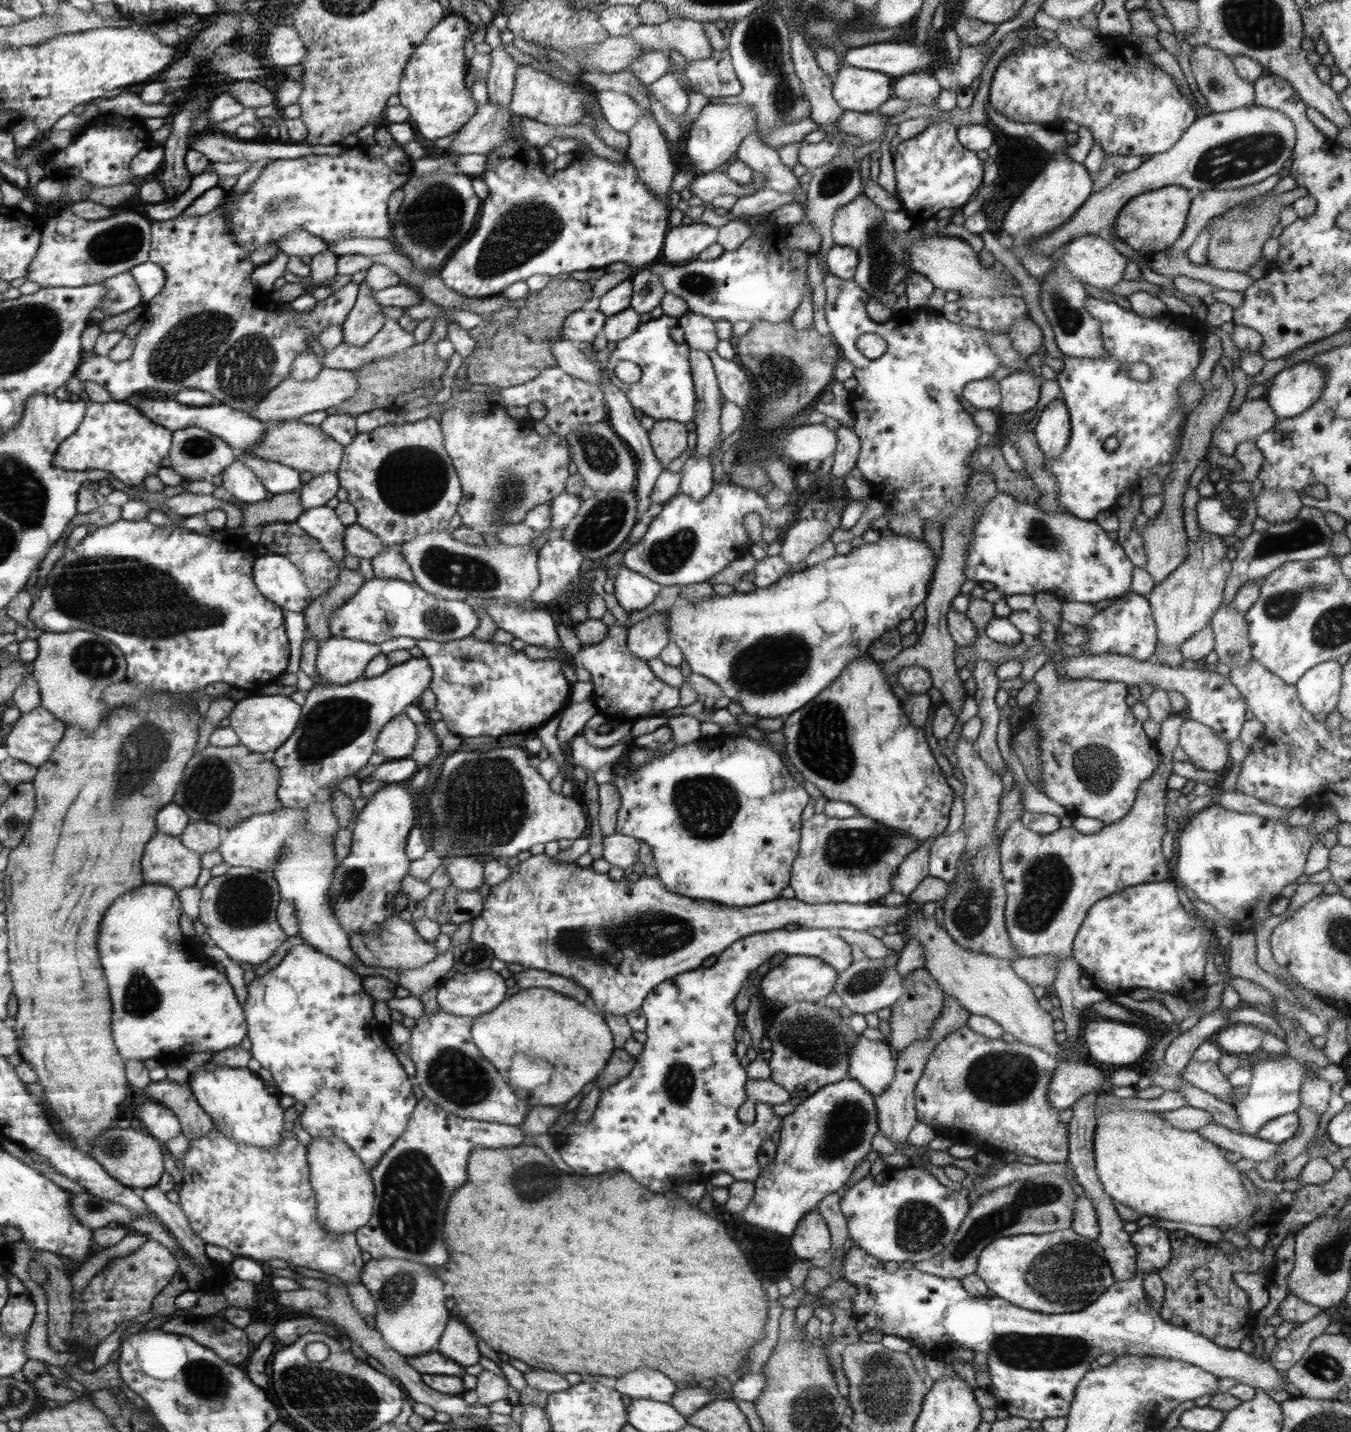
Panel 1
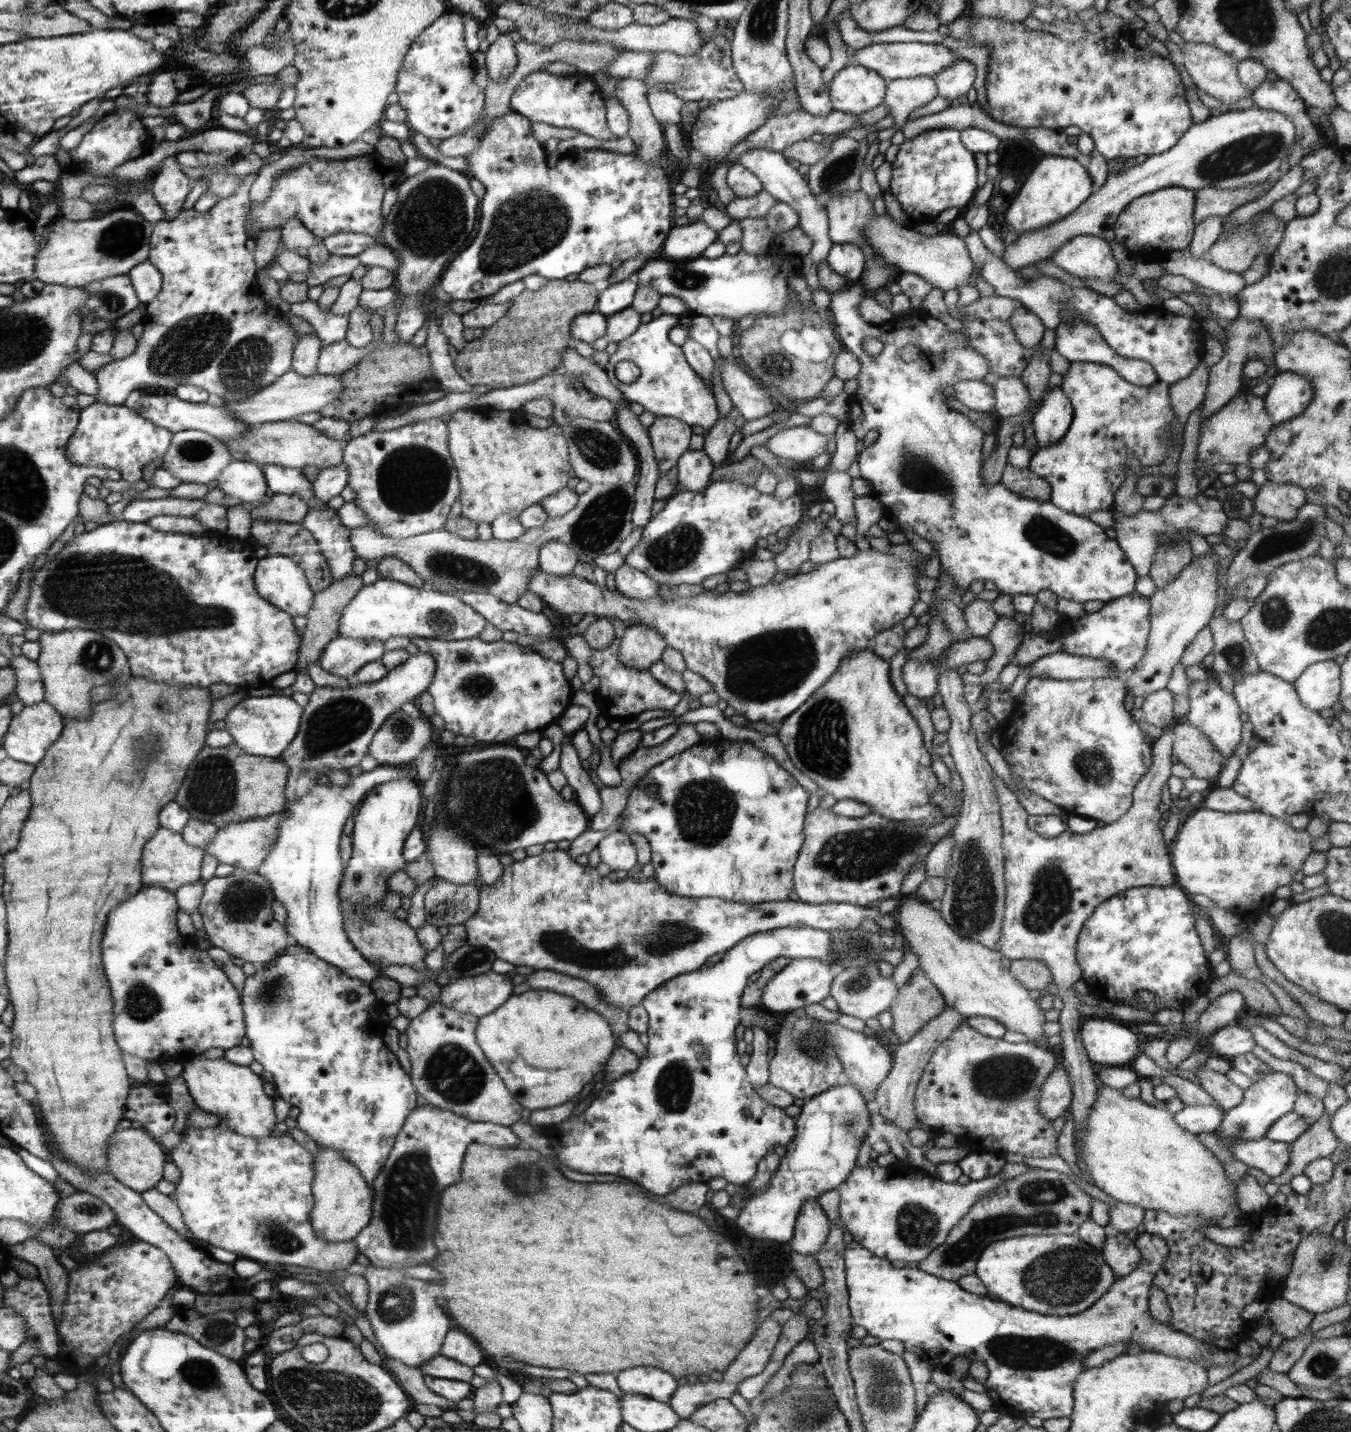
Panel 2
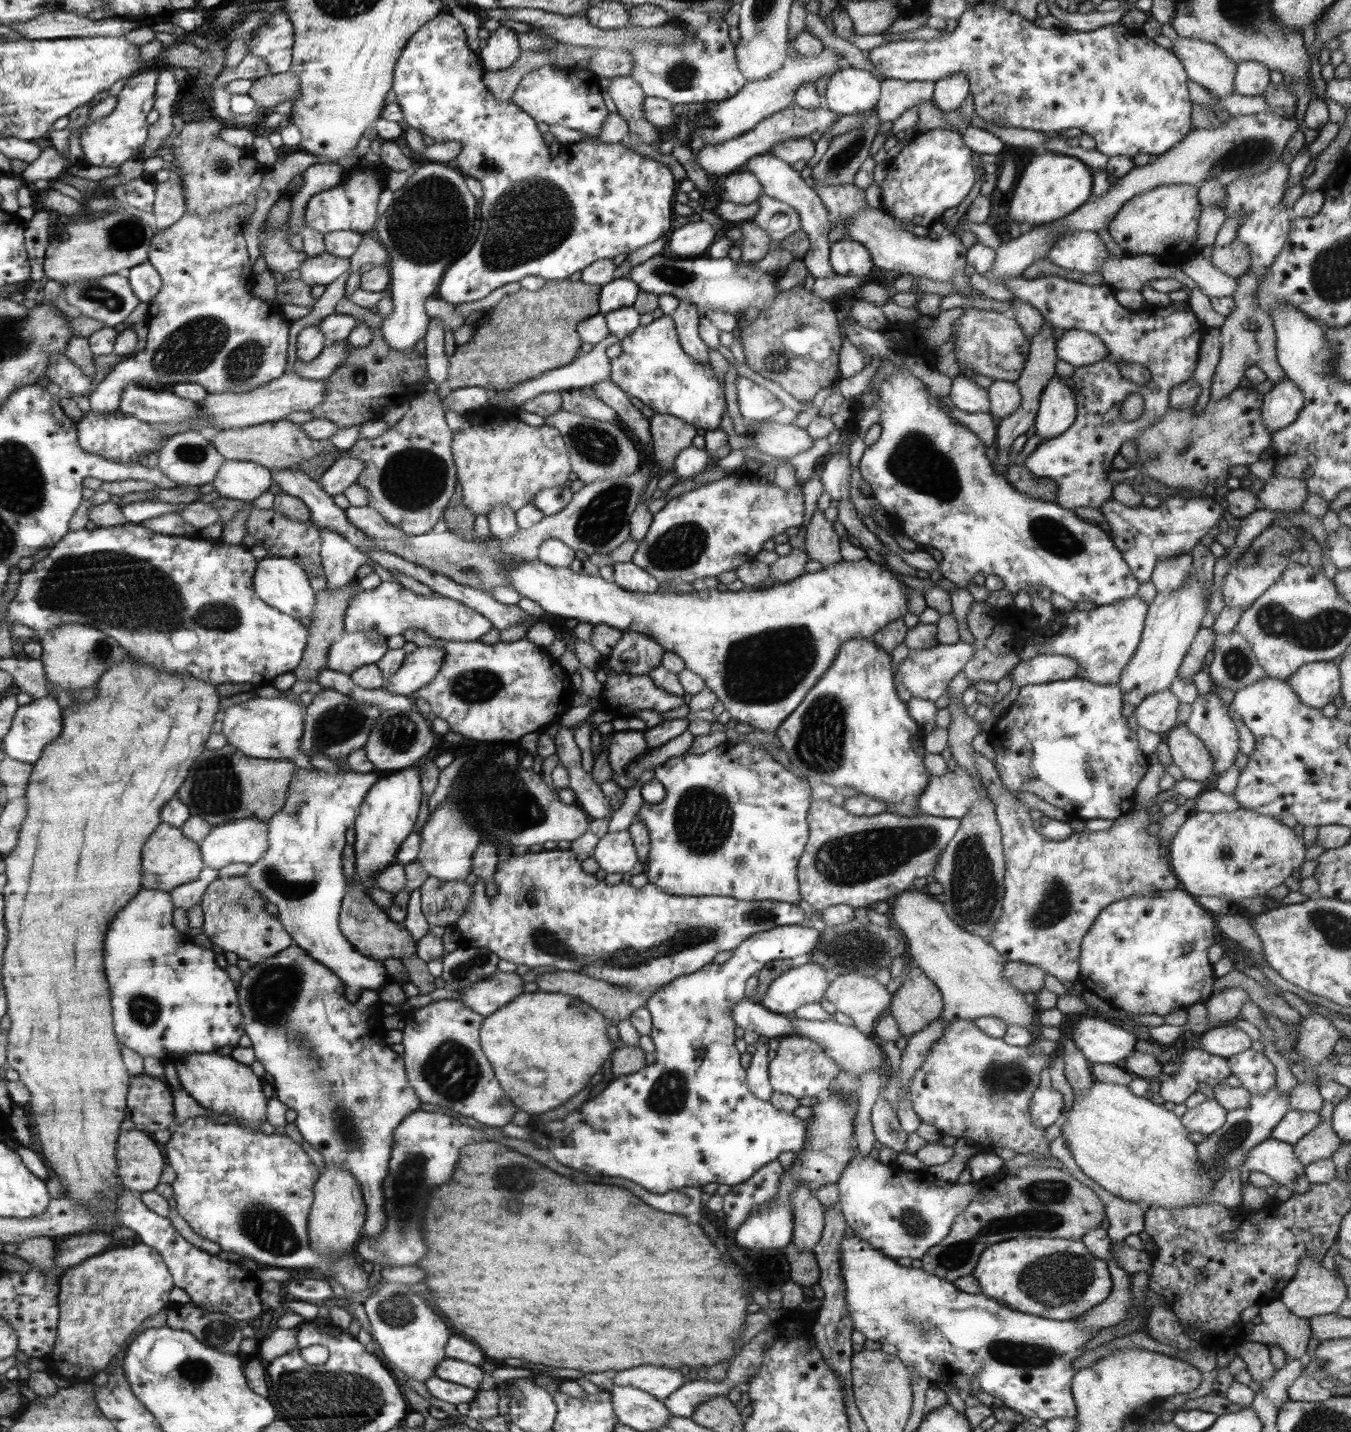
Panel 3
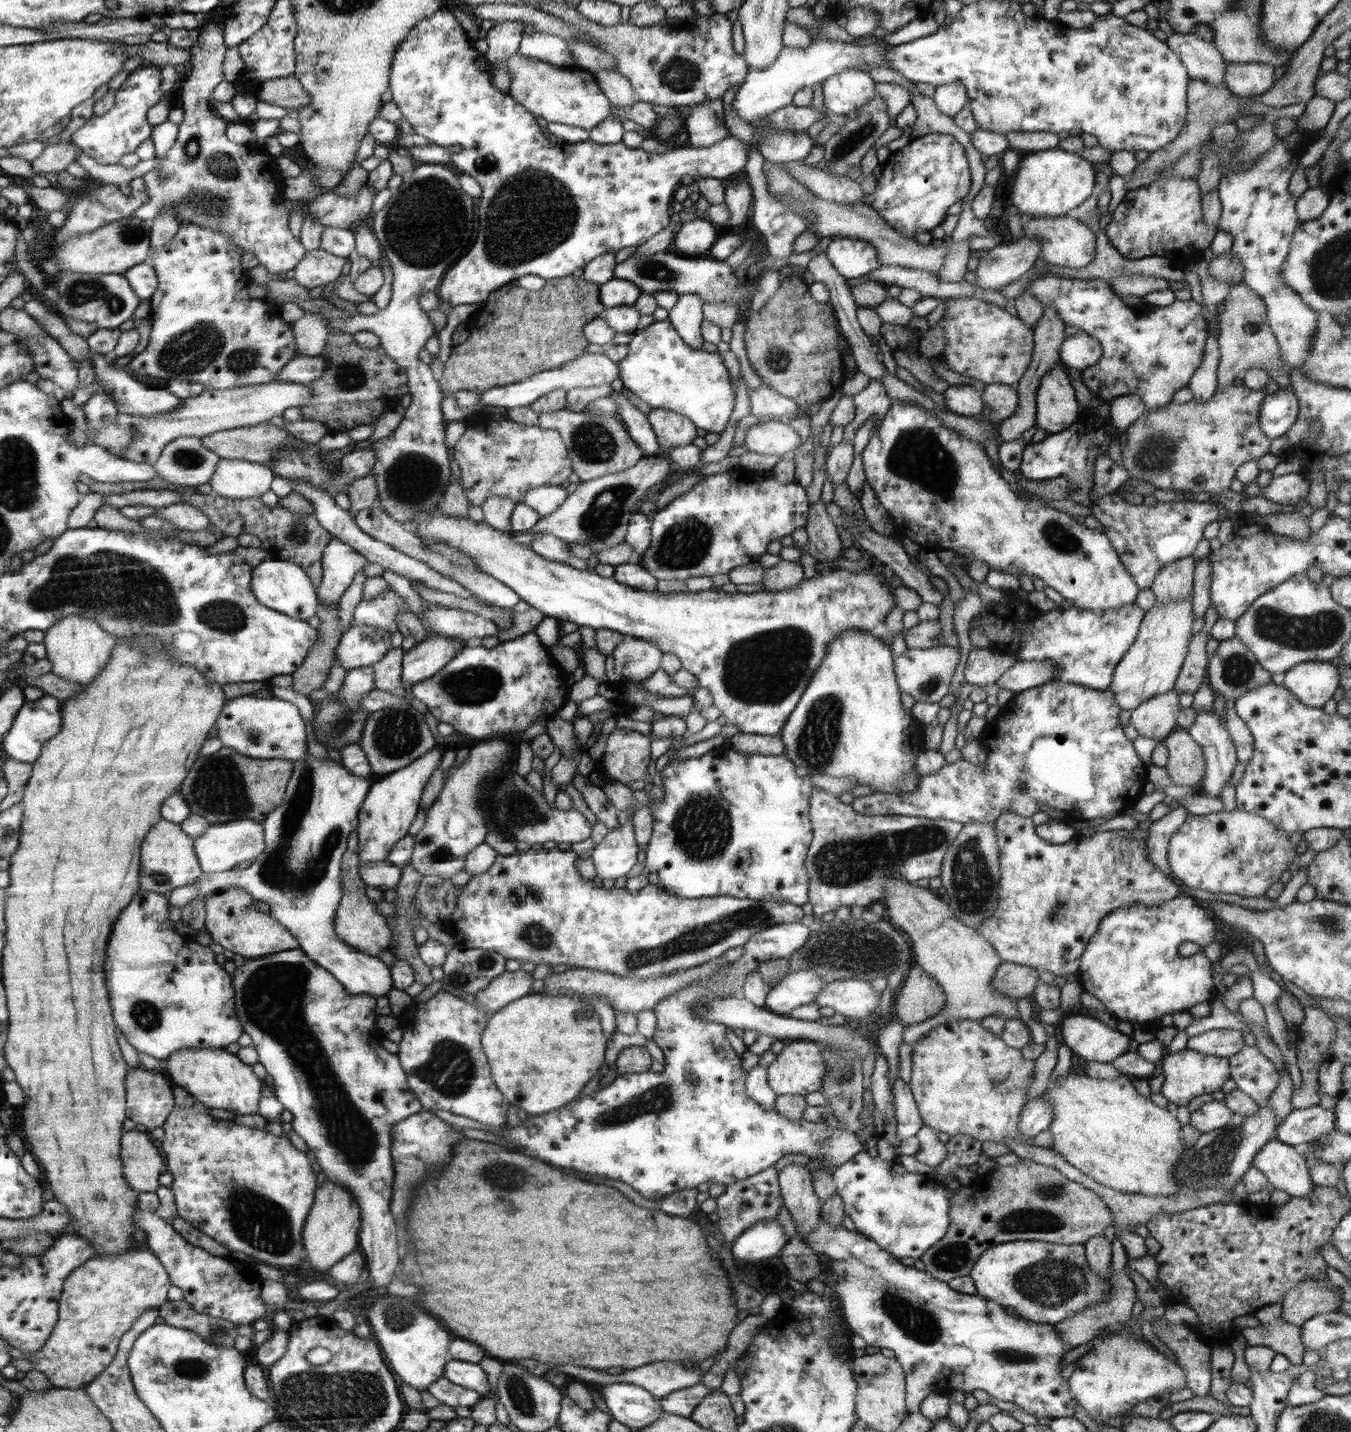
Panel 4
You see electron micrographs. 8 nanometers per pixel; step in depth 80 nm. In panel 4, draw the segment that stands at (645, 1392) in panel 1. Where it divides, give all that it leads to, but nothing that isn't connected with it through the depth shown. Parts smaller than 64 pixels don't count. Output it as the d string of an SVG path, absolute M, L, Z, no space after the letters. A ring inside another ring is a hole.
M658 1362L658 1364L646 1364L642 1368L634 1368L634 1370L624 1370L620 1374L606 1374L606 1372L596 1372L596 1370L588 1370L588 1368L576 1368L576 1366L566 1366L566 1364L560 1364L560 1366L553 1367L553 1370L558 1370L572 1376L573 1380L580 1380L588 1385L594 1385L596 1387L602 1385L608 1385L613 1383L625 1383L632 1384L642 1388L645 1388L652 1396L656 1398L664 1398L676 1390L682 1390L689 1386L699 1384L699 1377L701 1372L696 1369L696 1366L690 1366L690 1368L684 1368L680 1364L674 1364L674 1362Z

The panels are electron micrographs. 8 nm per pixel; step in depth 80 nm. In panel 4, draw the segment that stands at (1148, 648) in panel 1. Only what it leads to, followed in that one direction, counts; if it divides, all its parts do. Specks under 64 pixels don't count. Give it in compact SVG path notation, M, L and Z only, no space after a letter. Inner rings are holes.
M1011 592L1006 594L1008 600L1004 603L983 603L981 611L970 621L969 630L980 628L993 648L1016 658L1016 662L1050 660L1058 666L1057 676L1050 682L1080 684L1094 690L1110 687L1114 669L1134 645L1145 616L1145 610L1136 602L1101 613L1078 607L1037 613L1030 605L1011 600Z

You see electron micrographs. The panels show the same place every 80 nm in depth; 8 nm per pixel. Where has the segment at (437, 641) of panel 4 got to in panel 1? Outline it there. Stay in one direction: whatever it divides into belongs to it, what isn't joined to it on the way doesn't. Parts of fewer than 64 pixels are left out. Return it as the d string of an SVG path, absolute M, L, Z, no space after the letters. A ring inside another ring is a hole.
M412 658L392 666L389 672L346 685L316 684L306 694L300 722L284 746L270 757L281 770L278 797L290 808L304 809L331 798L341 780L369 764L377 751L377 740L395 716L418 704L424 690L433 682L433 669L426 658Z

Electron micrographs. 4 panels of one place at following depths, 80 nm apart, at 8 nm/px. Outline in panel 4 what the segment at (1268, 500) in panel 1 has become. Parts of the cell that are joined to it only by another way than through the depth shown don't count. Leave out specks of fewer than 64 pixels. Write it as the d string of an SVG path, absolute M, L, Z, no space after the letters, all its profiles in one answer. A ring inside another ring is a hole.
M1299 472L1275 476L1263 487L1263 497L1276 504L1298 504L1309 493L1309 483L1310 480Z

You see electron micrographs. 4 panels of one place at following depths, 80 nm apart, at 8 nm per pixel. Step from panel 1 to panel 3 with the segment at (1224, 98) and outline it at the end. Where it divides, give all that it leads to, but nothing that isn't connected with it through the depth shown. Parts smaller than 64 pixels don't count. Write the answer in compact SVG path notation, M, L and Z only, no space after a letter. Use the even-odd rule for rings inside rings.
M1182 38L1172 40L1174 47L1171 51L1180 59L1184 65L1187 77L1198 84L1201 84L1206 90L1209 90L1214 96L1224 98L1235 93L1234 77L1236 74L1236 63L1229 56L1222 52L1215 44L1202 42L1194 38Z

